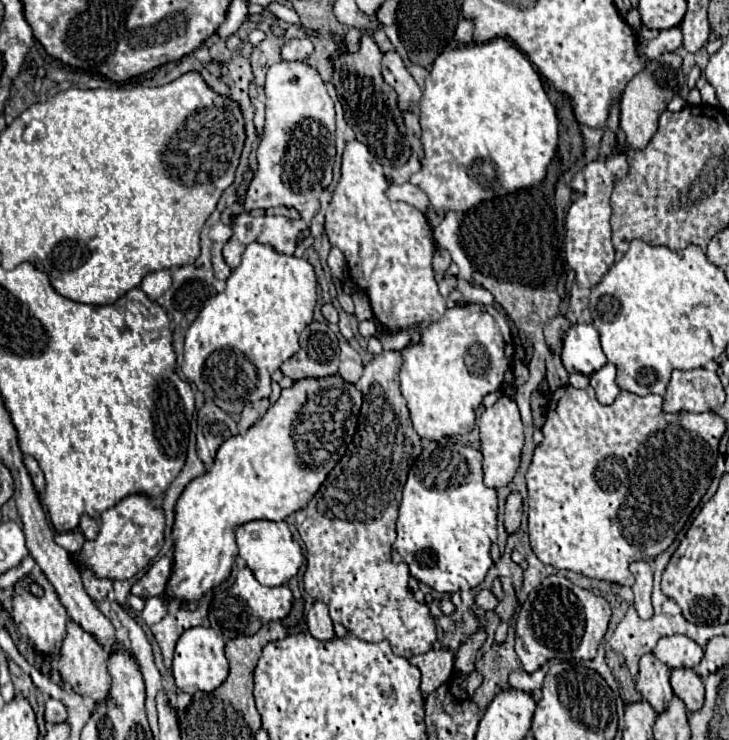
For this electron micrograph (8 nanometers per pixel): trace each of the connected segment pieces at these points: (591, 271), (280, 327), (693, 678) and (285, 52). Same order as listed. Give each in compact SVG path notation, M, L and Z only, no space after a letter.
M614 153L604 161L586 165L574 179L572 189L582 193L581 199L573 201L566 215L566 261L576 271L576 283L582 289L592 289L602 275L616 261L616 253L610 241L610 193L614 183L628 173L630 165L624 153Z
M250 243L242 253L242 263L232 271L226 289L212 297L186 333L182 373L192 381L208 401L214 401L226 413L240 413L246 403L270 395L272 373L294 353L298 353L298 335L310 325L316 305L316 275L308 261L294 255L280 255L270 245Z
M674 669L670 677L674 693L684 701L688 711L700 711L704 705L704 683L694 669Z
M308 37L292 39L282 47L282 59L284 61L306 61L312 51L314 51L314 45Z

